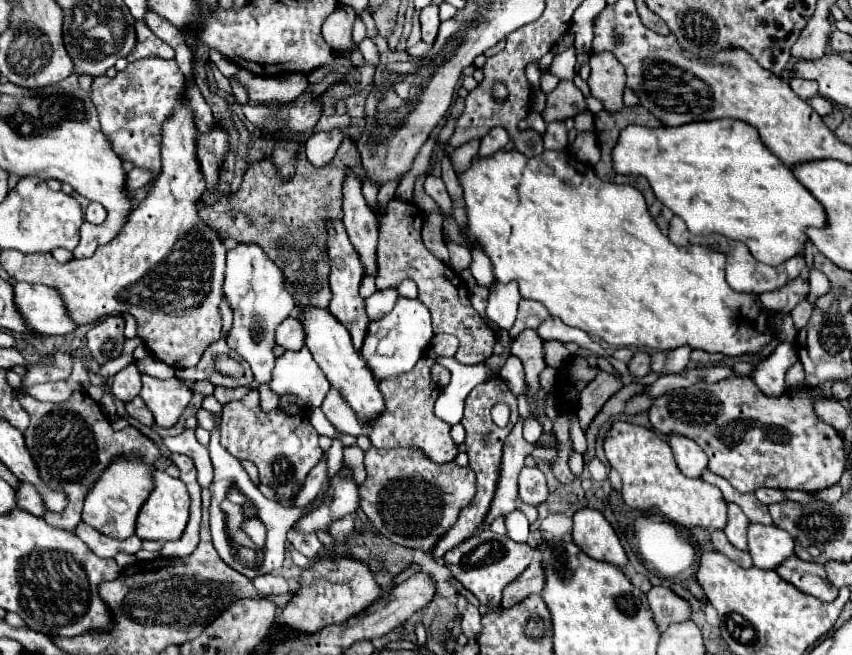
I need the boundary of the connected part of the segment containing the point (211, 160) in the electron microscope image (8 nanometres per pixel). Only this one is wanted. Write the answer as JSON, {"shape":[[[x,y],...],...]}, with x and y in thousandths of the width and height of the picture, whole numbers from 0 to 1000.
{"shape":[[[252,189],[245,205],[234,205],[231,217],[231,241],[241,266],[243,290],[250,290],[257,275],[257,250],[262,244],[262,235],[266,232],[266,202]]]}

